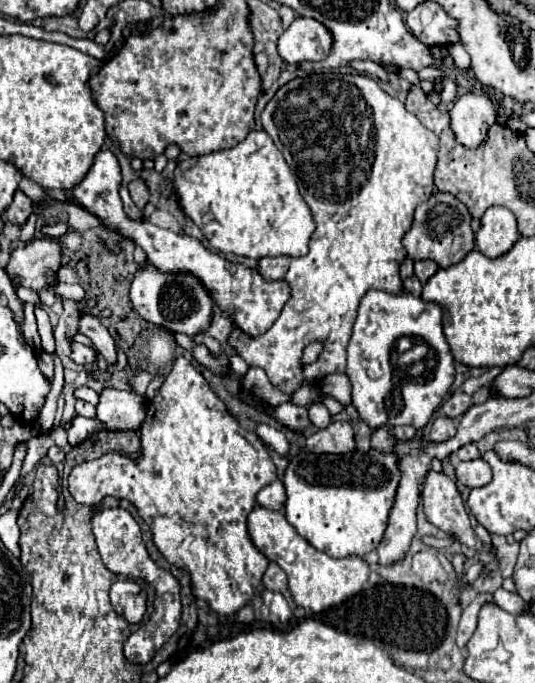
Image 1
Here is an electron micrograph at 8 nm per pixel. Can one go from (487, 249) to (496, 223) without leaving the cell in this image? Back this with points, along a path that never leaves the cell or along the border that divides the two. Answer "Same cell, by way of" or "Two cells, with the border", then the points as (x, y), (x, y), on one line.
Same cell, by way of (489, 226)

